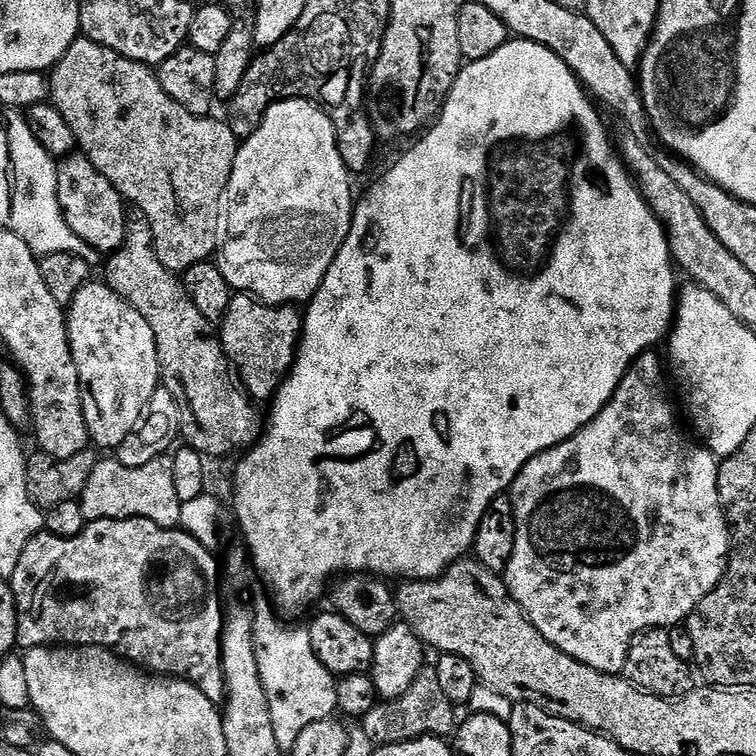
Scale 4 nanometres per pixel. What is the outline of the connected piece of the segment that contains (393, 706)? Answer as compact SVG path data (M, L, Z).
M425 666L418 678L410 682L410 690L406 690L406 694L377 703L376 708L370 710L370 714L362 717L362 727L373 746L401 744L423 736L448 738L453 735L458 724L456 712L450 698L446 698L446 693L442 691L435 667Z

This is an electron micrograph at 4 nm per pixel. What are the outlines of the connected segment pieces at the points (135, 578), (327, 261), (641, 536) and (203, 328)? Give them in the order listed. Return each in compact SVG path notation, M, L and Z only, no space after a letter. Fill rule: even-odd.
M130 518L129 520L93 520L85 523L82 534L74 538L53 536L47 530L41 530L30 538L26 550L22 550L22 558L18 558L18 566L10 577L14 590L14 598L18 606L18 638L17 645L21 649L47 648L49 646L83 646L86 648L108 648L117 656L124 657L130 664L137 665L153 674L170 676L185 680L194 685L210 702L220 706L226 696L226 678L222 670L222 630L224 629L224 611L222 600L216 597L216 588L212 583L216 580L216 560L213 553L202 542L198 542L190 533L179 527L163 528L146 518Z
M299 98L278 100L268 107L268 111L264 113L262 122L258 126L258 130L254 130L254 134L237 147L232 173L224 191L222 228L226 235L218 248L218 263L222 270L222 278L226 278L226 282L237 293L254 296L256 299L264 301L265 304L300 306L311 300L313 294L322 286L322 282L326 278L326 270L330 270L338 250L346 242L346 234L350 234L352 209L354 207L351 179L353 180L353 177L342 162L342 154L338 150L336 128L332 125L332 117L323 107L317 106L313 101Z
M659 351L641 352L628 367L628 372L614 390L605 406L584 428L574 433L569 440L563 440L545 452L539 452L516 475L512 483L510 495L512 509L516 515L516 537L514 538L514 554L502 575L508 586L508 593L518 602L518 606L528 616L528 621L543 634L558 650L562 650L570 658L582 662L599 672L611 676L623 673L624 663L632 640L639 632L647 632L649 628L671 629L671 624L683 625L688 615L695 610L698 602L706 598L718 586L724 577L726 561L730 551L730 533L728 519L724 516L724 508L720 504L718 490L718 474L720 465L718 457L703 443L695 439L687 440L682 429L676 425L676 412L668 401L666 380L666 364Z
M136 218L133 224L131 221L127 225L124 244L118 251L111 253L107 260L108 265L104 268L103 279L108 288L114 290L114 294L121 296L131 308L142 314L142 318L146 318L146 322L150 322L150 330L154 330L154 342L158 346L161 365L167 371L169 368L180 379L180 384L184 387L183 399L186 401L187 411L188 408L192 411L192 416L196 419L196 424L200 427L209 450L216 456L228 456L231 452L240 454L251 448L262 435L261 417L260 420L256 417L256 408L251 404L253 401L238 387L230 371L229 362L224 357L224 348L220 345L219 335L214 331L213 321L202 318L202 314L198 314L198 306L190 302L184 289L183 279L177 273L166 270L166 266L162 266L152 243L152 231L148 229L143 219Z

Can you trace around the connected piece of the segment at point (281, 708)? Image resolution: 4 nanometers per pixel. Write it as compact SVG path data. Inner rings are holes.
M260 600L254 604L254 654L258 660L258 678L262 680L262 690L266 692L266 702L270 704L270 722L274 722L274 730L281 745L290 746L310 726L310 722L322 722L329 719L337 711L336 682L332 675L314 654L314 646L310 646L310 634L307 627L291 628L276 617L277 609L271 603Z

